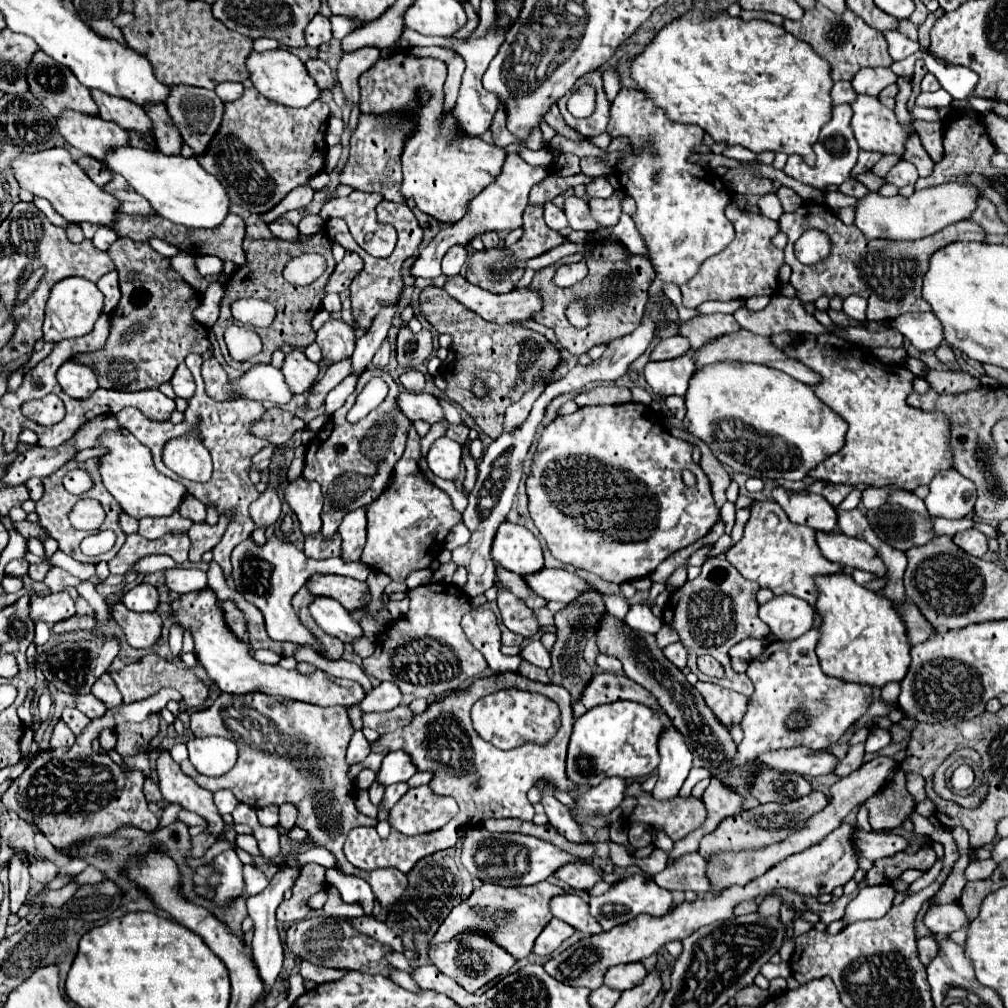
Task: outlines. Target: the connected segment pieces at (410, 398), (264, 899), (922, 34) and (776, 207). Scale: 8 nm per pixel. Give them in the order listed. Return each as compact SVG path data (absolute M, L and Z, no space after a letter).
M401 391L397 401L409 421L427 421L429 425L435 425L445 419L445 413L443 413L439 399L429 393Z
M293 853L293 855L287 857L287 861L285 861L287 867L281 869L281 871L273 877L273 881L267 885L265 891L261 891L259 895L247 899L247 913L249 913L249 917L251 917L253 923L255 923L253 963L255 963L255 967L257 967L257 973L259 973L259 977L261 977L261 981L263 981L263 987L265 987L263 997L269 995L269 991L271 991L271 987L273 987L273 983L275 983L275 979L279 977L279 971L281 971L281 967L283 967L283 945L281 945L279 931L277 931L275 909L277 909L279 903L283 901L283 893L285 893L285 889L289 889L289 887L293 885L295 877L299 875L299 869L295 867L295 855L297 855L297 853Z
M939 9L933 13L929 13L924 23L920 25L918 30L918 37L921 51L925 51L928 48L930 44L931 29L933 28L935 21L937 21L937 18L939 18L941 14L942 9Z
M763 195L759 198L757 206L759 207L761 214L769 219L773 219L773 221L777 221L779 220L779 217L781 217L781 213L784 213L783 207L781 207L779 201L773 202L772 200L774 201L774 196Z

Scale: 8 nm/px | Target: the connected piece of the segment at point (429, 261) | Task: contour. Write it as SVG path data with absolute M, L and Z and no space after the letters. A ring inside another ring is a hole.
M517 153L507 155L503 175L499 175L497 183L489 185L481 195L477 195L477 199L473 199L473 203L469 205L469 211L465 213L465 217L461 221L457 221L455 225L449 225L449 227L439 231L439 235L415 259L415 263L411 267L411 275L415 279L417 277L435 279L435 277L441 275L441 259L443 259L443 255L453 245L467 245L473 237L483 235L487 231L513 231L513 229L521 227L521 215L523 215L525 207L529 205L531 187L541 183L549 173L551 173L549 167L533 167L533 165L525 163Z

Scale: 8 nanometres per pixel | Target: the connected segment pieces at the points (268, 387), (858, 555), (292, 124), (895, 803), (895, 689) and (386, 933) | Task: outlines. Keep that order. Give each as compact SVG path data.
M255 365L241 379L231 381L231 385L245 397L253 401L267 401L273 405L285 405L291 401L293 393L285 383L285 377L273 365Z
M817 531L817 545L821 553L835 563L843 563L849 569L863 569L877 577L885 577L887 567L879 559L877 551L863 539L847 537L845 533L823 533Z
M251 87L245 89L241 99L225 105L221 129L213 137L209 151L197 161L223 183L235 205L249 213L267 213L291 189L307 185L313 175L325 169L327 121L329 105L325 101L293 109L273 103Z
M899 769L895 783L883 787L877 795L865 801L865 805L869 809L871 827L875 831L887 831L901 827L901 823L911 817L917 803L905 787L905 773Z
M889 683L881 689L881 701L883 703L897 705L897 697L899 697L899 683Z
M367 917L353 919L351 923L353 923L361 933L371 935L371 937L373 937L373 939L377 939L379 943L385 943L385 945L393 947L393 949L395 949L395 951L399 951L399 953L403 953L403 951L405 951L401 937L399 937L393 929L389 929L385 923L377 921L377 919L373 919L373 917L369 917L369 919L367 919Z

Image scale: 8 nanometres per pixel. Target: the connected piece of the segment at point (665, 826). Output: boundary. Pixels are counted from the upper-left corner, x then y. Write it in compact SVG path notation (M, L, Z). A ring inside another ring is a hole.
M639 783L627 787L627 795L637 797L637 807L629 815L633 821L661 827L673 841L683 839L687 833L697 829L705 821L705 805L695 797L675 797L665 803L657 803L649 793L641 791Z

